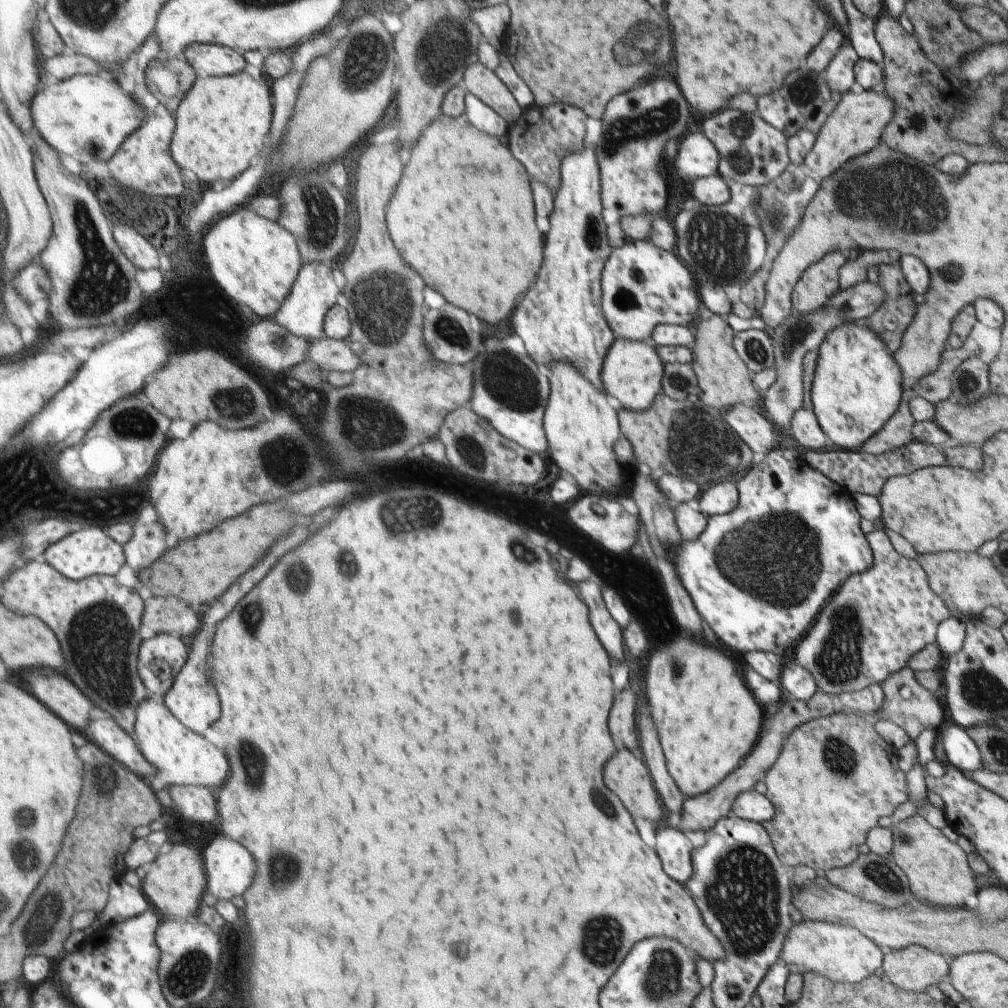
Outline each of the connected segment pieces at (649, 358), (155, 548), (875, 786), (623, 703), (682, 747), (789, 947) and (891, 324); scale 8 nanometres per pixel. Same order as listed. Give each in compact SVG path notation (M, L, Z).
M615 338L604 356L600 379L605 394L615 397L620 407L630 411L645 411L661 392L664 362L656 353L656 346L650 341L630 341Z
M154 521L143 526L135 525L135 536L124 546L127 562L135 572L151 566L163 556L167 548L167 530L161 521Z
M830 713L823 717L817 717L804 723L796 725L787 735L783 742L783 748L780 751L779 758L776 759L773 767L764 775L763 782L766 786L765 796L771 801L775 814L768 821L763 822L765 832L772 839L773 848L776 855L780 857L781 862L794 868L796 865L804 864L813 870L829 871L832 868L847 867L857 858L857 846L866 842L868 831L877 826L877 819L888 816L892 818L895 810L901 802L907 800L907 788L905 788L905 774L901 768L897 768L895 748L885 744L885 740L875 732L873 722L869 718L863 718L857 714Z
M628 688L618 693L617 704L613 704L613 716L609 716L609 732L626 749L639 749L639 734L636 729L635 694Z
M675 636L651 650L645 659L647 665L641 669L644 697L656 728L665 768L684 797L701 795L729 776L739 760L749 754L759 734L761 708L745 688L737 664L715 646L705 646L701 637Z
M800 921L787 932L783 948L777 961L782 962L789 972L799 974L813 973L835 983L858 983L867 978L879 966L879 948L877 944L863 936L857 929L847 925L833 924L827 921Z
M879 264L877 284L886 292L886 301L863 321L873 332L876 332L886 344L888 351L894 353L899 349L907 325L912 321L917 307L913 302L914 292L906 283L899 266Z

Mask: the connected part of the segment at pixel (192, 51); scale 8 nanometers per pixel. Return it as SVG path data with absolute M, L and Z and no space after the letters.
M195 43L184 48L183 55L199 77L227 76L243 71L246 58L237 49L215 43Z

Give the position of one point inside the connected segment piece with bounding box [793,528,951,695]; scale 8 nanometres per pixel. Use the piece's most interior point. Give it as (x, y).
(882, 617)

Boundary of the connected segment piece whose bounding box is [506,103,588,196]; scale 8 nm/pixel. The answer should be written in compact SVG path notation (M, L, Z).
M555 103L549 107L539 107L537 104L528 106L522 115L507 130L507 146L527 168L529 174L549 187L553 194L560 191L562 185L563 159L574 149L579 149L585 138L585 120L587 115L571 103Z

